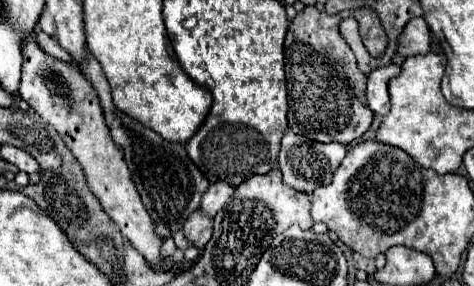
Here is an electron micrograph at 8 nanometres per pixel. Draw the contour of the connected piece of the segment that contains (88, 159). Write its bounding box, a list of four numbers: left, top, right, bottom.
[19,34,163,268]

